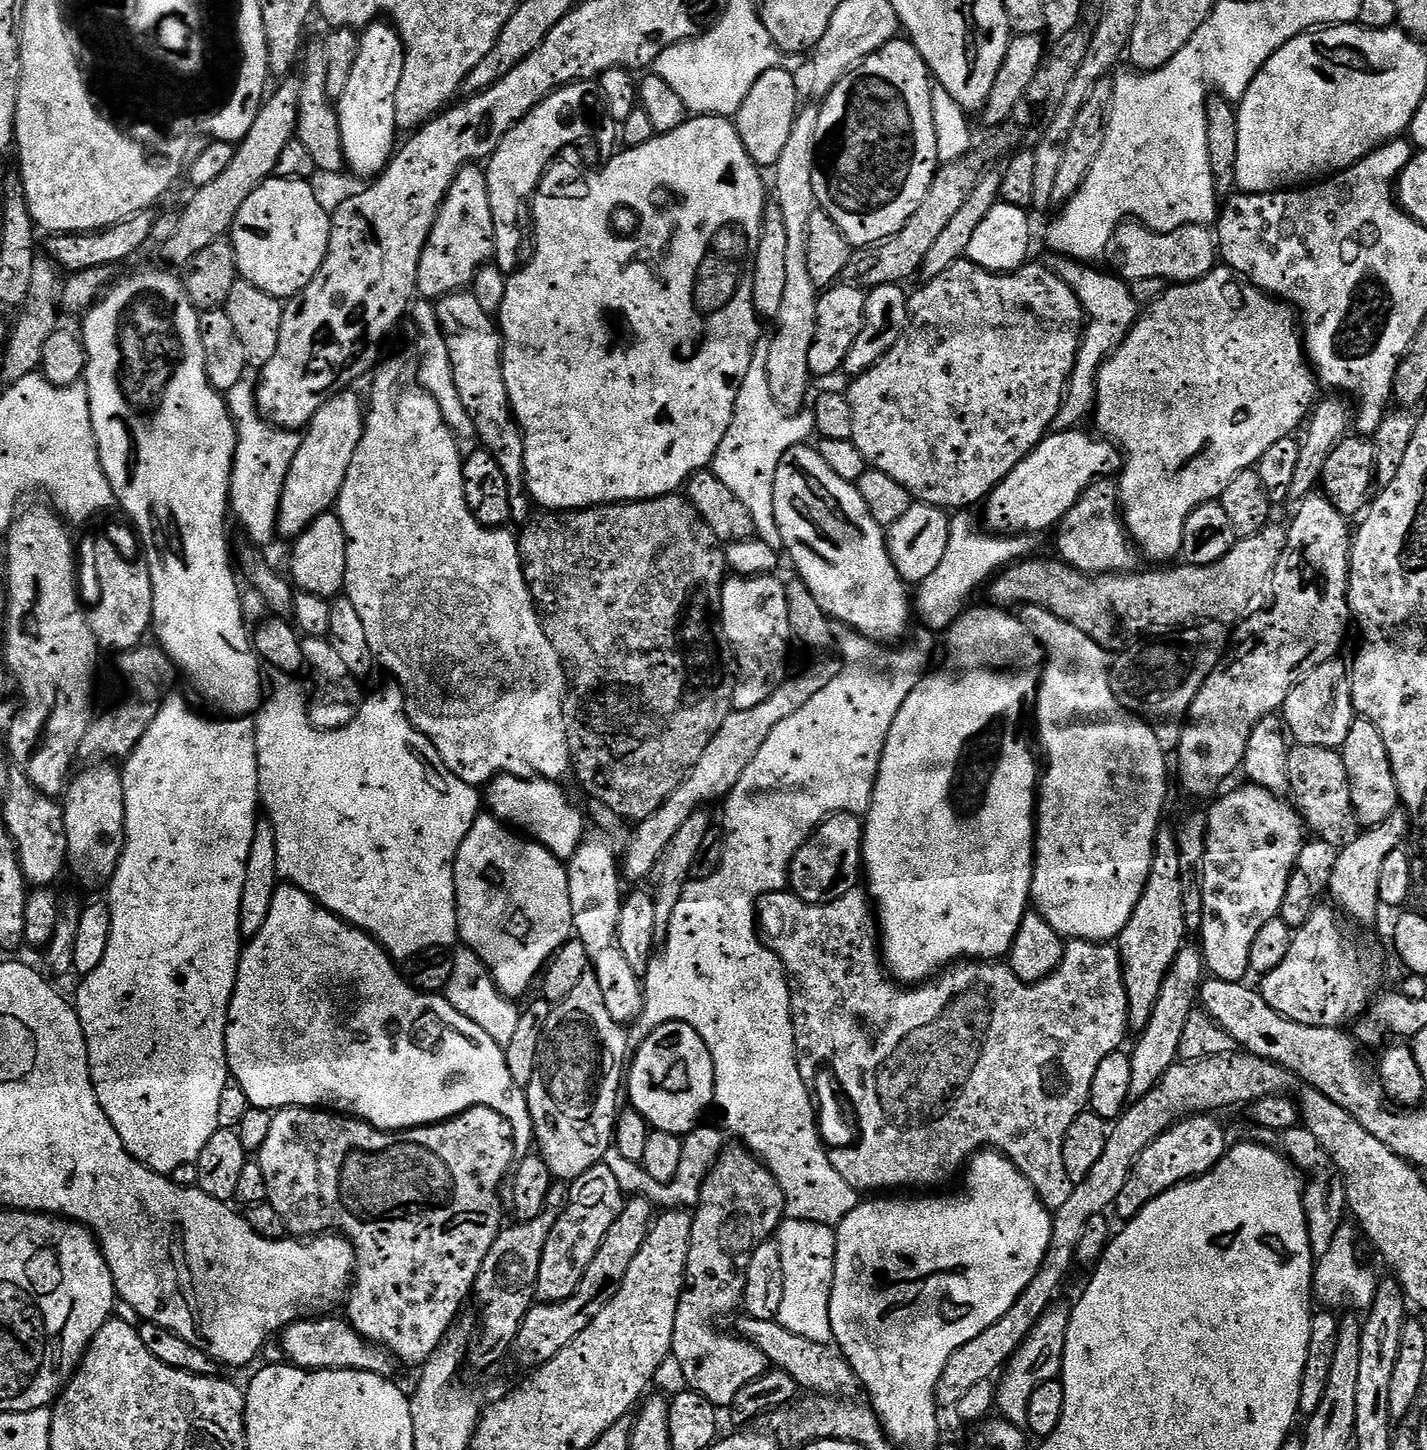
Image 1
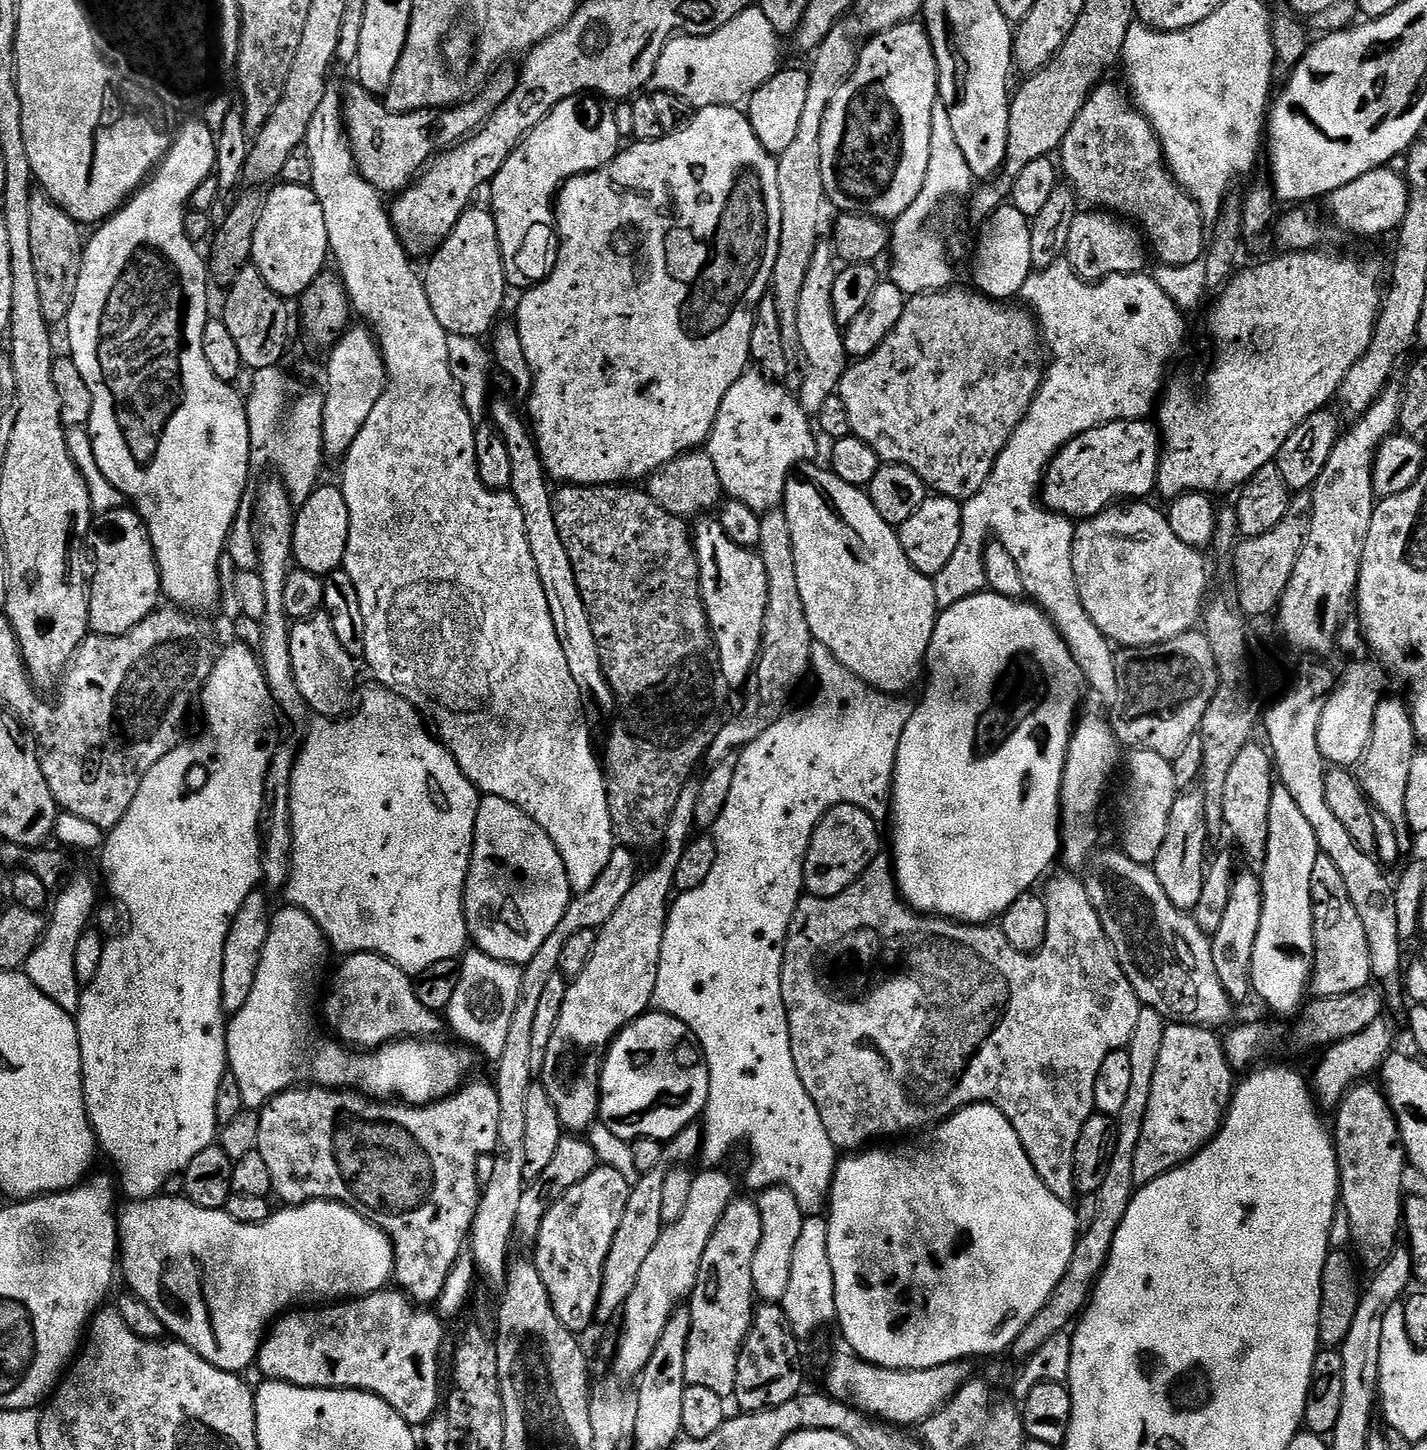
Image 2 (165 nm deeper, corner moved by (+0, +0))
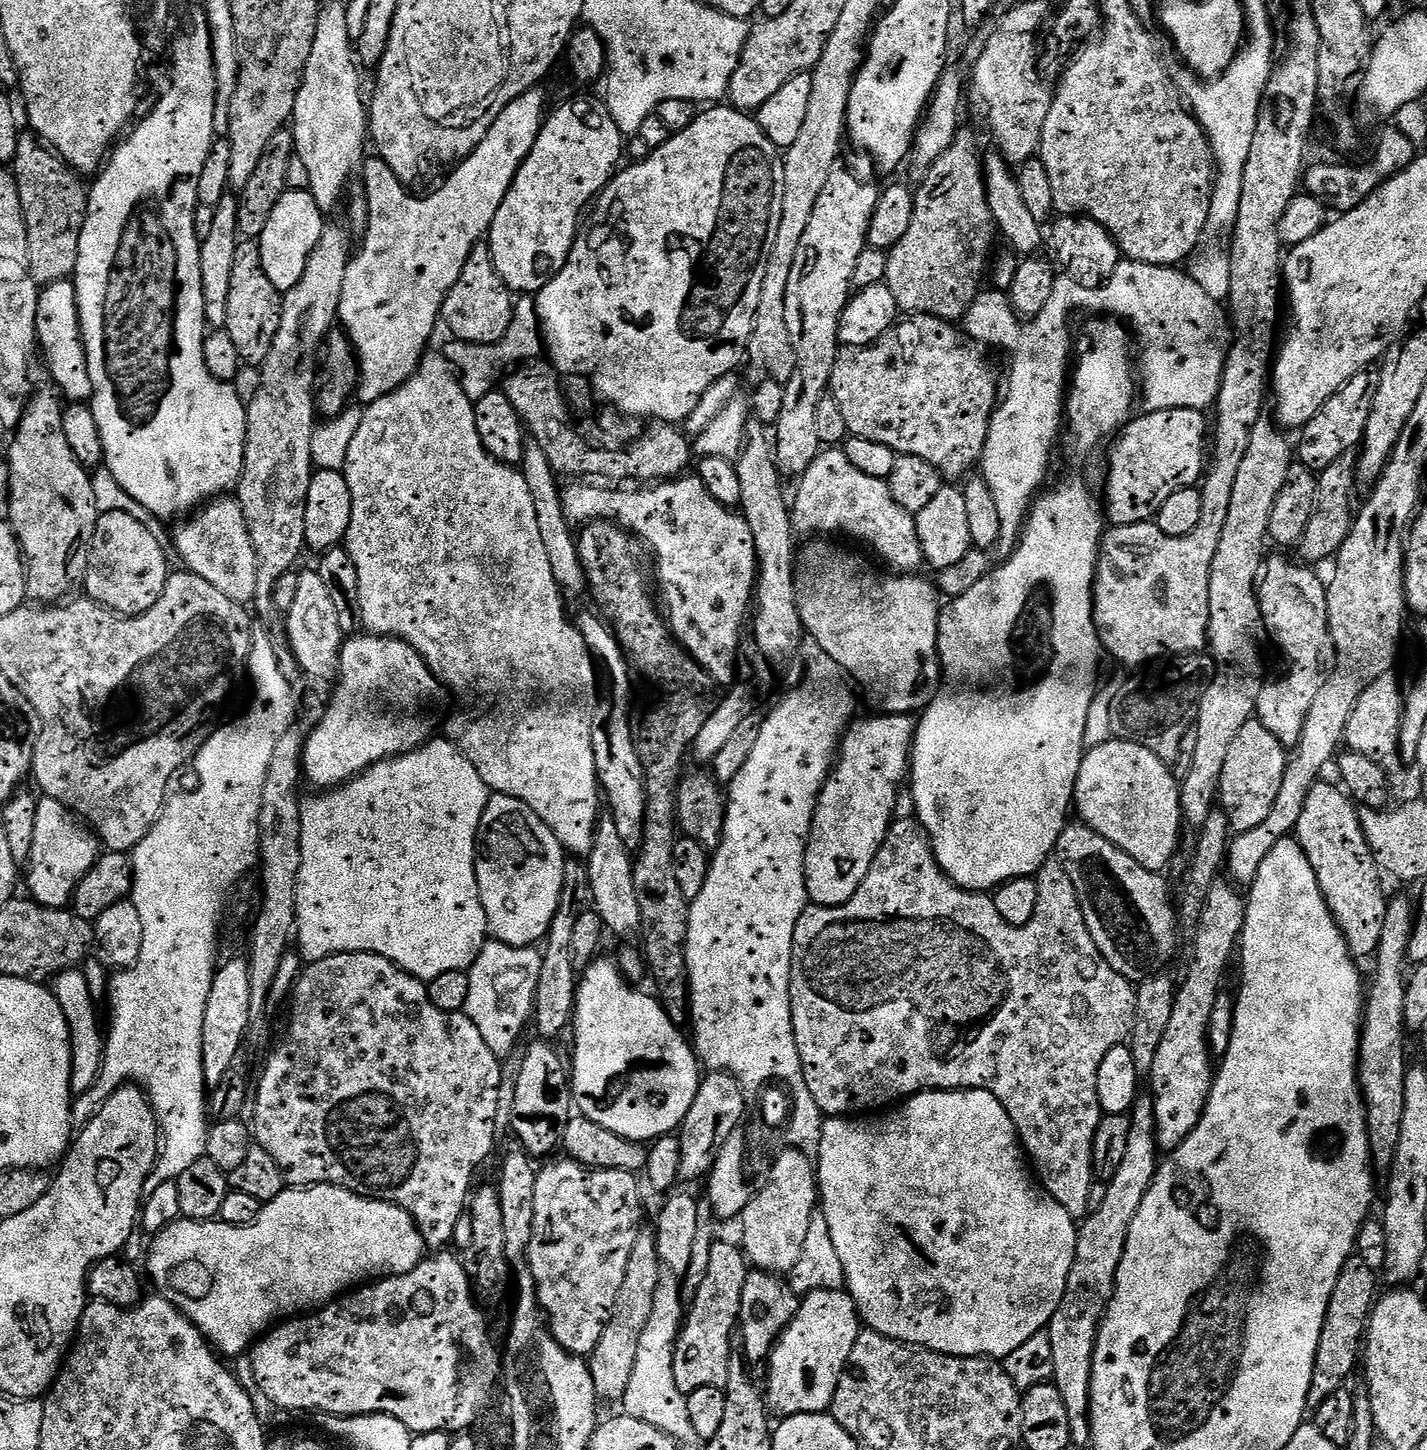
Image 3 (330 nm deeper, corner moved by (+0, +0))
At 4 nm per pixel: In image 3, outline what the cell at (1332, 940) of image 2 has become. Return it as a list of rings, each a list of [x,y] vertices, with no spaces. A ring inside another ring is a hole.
[[[1317,782],[1308,791],[1306,806],[1302,806],[1302,818],[1298,818],[1296,823],[1294,839],[1318,878],[1320,893],[1344,935],[1348,951],[1356,958],[1371,957],[1378,946],[1378,938],[1382,938],[1389,897],[1384,896],[1384,888],[1380,885],[1382,873],[1376,867],[1376,859],[1366,842],[1357,805],[1335,783],[1324,783]]]

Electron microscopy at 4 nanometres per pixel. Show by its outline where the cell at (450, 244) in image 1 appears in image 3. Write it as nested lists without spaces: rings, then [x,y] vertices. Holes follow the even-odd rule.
[[[478,246],[472,251],[470,258],[466,258],[466,266],[462,266],[462,274],[458,274],[458,282],[454,282],[450,294],[446,294],[442,324],[453,332],[451,335],[457,341],[496,344],[510,326],[513,307],[513,293],[502,282],[492,261],[492,253],[487,247]]]

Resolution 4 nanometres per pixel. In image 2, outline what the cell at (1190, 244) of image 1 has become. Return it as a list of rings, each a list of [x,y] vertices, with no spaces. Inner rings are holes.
[[[1080,210],[1070,226],[1066,259],[1083,280],[1099,282],[1106,276],[1135,276],[1143,273],[1144,248],[1146,252],[1145,237],[1135,223],[1107,210]]]

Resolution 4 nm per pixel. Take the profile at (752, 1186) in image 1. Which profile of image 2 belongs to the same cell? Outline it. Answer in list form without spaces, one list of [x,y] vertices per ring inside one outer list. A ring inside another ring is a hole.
[[[734,1198],[722,1214],[722,1222],[706,1242],[702,1266],[690,1297],[690,1346],[686,1346],[686,1382],[706,1386],[714,1394],[732,1396],[738,1354],[752,1325],[754,1311],[754,1254],[762,1242],[762,1214],[756,1200]]]

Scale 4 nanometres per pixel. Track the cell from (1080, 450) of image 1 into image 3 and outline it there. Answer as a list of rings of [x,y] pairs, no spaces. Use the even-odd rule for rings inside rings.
[[[1179,408],[1178,410],[1168,410],[1168,411],[1162,411],[1162,412],[1148,412],[1147,414],[1143,414],[1144,416],[1137,415],[1135,418],[1128,421],[1127,424],[1124,425],[1122,431],[1115,437],[1114,443],[1111,445],[1112,453],[1108,456],[1108,477],[1104,480],[1104,496],[1102,492],[1102,504],[1103,507],[1106,509],[1106,516],[1109,521],[1113,525],[1118,524],[1147,524],[1149,522],[1155,521],[1156,515],[1158,514],[1158,510],[1162,510],[1162,505],[1166,503],[1166,498],[1170,498],[1170,494],[1178,494],[1178,490],[1182,490],[1183,488],[1190,488],[1196,485],[1199,485],[1201,483],[1202,477],[1205,475],[1206,472],[1206,442],[1204,446],[1204,439],[1209,439],[1210,436],[1210,424],[1208,421],[1208,424],[1206,421],[1204,421],[1205,413],[1201,410],[1190,410],[1189,408]]]

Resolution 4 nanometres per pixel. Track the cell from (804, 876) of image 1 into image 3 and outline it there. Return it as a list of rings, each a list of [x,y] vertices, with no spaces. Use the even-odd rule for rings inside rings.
[[[872,714],[869,720],[857,719],[845,731],[838,759],[824,783],[824,789],[816,803],[812,828],[808,831],[808,849],[804,859],[804,881],[808,887],[808,899],[816,906],[844,904],[862,886],[862,878],[870,870],[882,842],[886,838],[896,812],[896,795],[900,783],[910,776],[912,746],[916,739],[917,721],[908,714]]]

